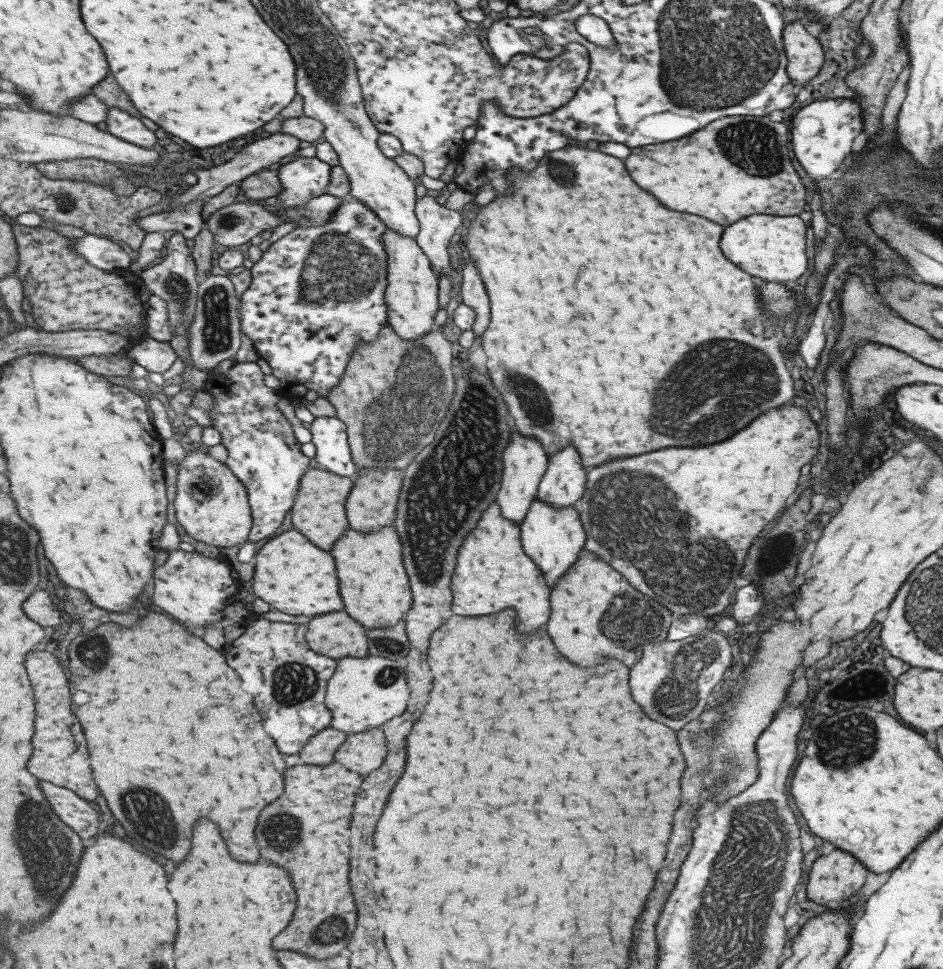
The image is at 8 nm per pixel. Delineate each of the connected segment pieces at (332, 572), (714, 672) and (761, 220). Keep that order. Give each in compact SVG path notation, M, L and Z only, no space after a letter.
M289 530L263 546L263 550L257 554L253 576L255 578L251 592L267 600L281 612L295 616L317 616L345 610L339 594L339 578L333 554L317 548L297 530Z
M708 628L701 635L687 636L681 640L662 640L658 643L643 645L639 660L629 667L629 690L633 700L643 708L651 720L669 726L671 730L679 730L687 726L689 721L696 719L704 710L709 694L713 692L715 684L723 678L723 672L732 664L731 646L727 643L725 635L711 632Z
M751 215L723 227L721 242L723 256L753 278L774 283L795 282L805 270L805 224L802 216Z

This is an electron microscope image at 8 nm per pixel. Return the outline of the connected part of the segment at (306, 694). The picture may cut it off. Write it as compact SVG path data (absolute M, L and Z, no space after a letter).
M249 617L243 625L246 631L228 645L229 654L227 654L227 660L229 660L229 664L243 676L243 686L247 688L247 692L251 692L251 694L255 696L255 704L259 704L259 712L263 712L263 716L267 716L267 732L271 732L271 736L275 736L275 742L279 744L279 750L281 750L283 754L299 754L311 737L325 730L325 728L332 726L333 714L328 707L326 696L331 677L335 674L335 671L338 670L338 660L333 657L323 656L321 653L317 654L317 652L307 644L308 640L305 634L305 632L307 632L307 626L303 626L303 624L285 624L285 622L275 622L275 624L273 624L273 622L269 622L267 618L257 618L257 620L254 620L253 617Z

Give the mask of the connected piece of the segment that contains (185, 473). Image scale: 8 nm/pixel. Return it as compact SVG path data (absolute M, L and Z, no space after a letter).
M188 451L179 463L176 488L175 516L188 536L220 548L237 544L240 548L250 540L254 528L250 495L243 481L225 463L208 453Z

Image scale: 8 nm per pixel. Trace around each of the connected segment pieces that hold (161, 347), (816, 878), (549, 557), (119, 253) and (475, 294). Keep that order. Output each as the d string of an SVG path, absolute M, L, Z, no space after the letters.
M143 338L143 341L139 344L135 344L130 350L128 356L135 358L135 364L143 366L147 373L165 374L167 370L171 370L171 366L177 362L177 353L169 342L160 342L153 338Z
M834 848L827 856L815 858L811 868L809 868L809 880L807 880L806 897L807 900L824 907L847 906L850 904L849 898L855 896L863 886L868 871L861 865L859 860L855 860L851 854Z
M535 497L518 527L523 552L540 568L545 582L551 588L567 567L577 560L578 552L584 548L586 534L578 512L572 506L552 507Z
M95 234L78 238L72 250L93 266L109 271L127 270L133 260L120 244Z
M465 257L462 269L461 285L459 285L459 296L465 306L473 309L475 313L474 326L470 329L474 338L481 336L489 324L489 305L487 293L478 275L475 265L470 258Z

